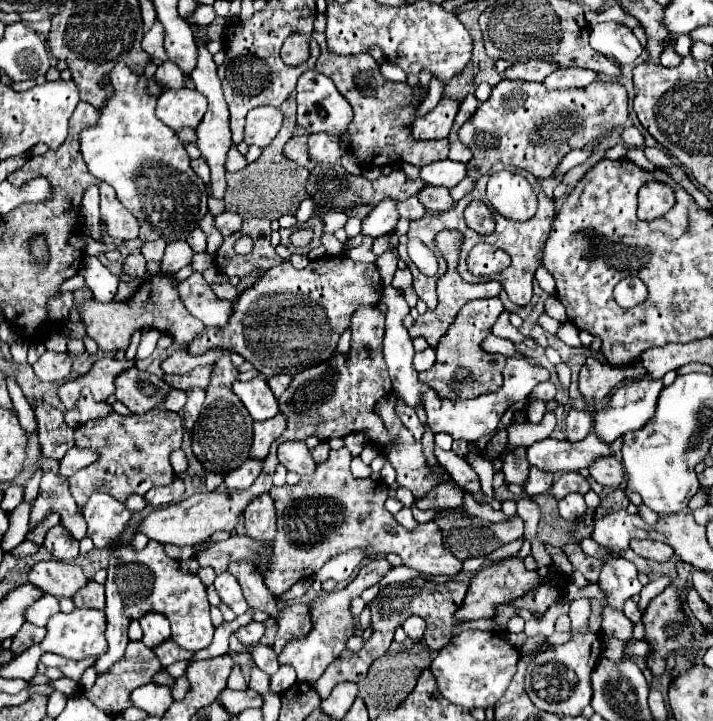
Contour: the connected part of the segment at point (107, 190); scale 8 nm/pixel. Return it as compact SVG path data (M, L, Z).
M107 183L99 185L101 191L101 219L103 233L113 239L137 239L139 223L137 219L119 203L113 187Z

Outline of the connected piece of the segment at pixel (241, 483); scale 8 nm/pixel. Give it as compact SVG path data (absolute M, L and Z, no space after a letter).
M247 459L239 469L231 471L225 477L225 485L229 489L247 489L259 477L261 467L263 467L263 461L259 461L259 459Z

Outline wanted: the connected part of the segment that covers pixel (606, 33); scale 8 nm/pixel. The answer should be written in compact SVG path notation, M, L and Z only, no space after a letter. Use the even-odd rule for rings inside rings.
M621 23L593 25L589 43L597 53L615 59L619 65L633 63L643 53L639 39L633 35L629 27Z

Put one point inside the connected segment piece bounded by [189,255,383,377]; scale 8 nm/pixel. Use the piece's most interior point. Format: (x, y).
(289, 319)

